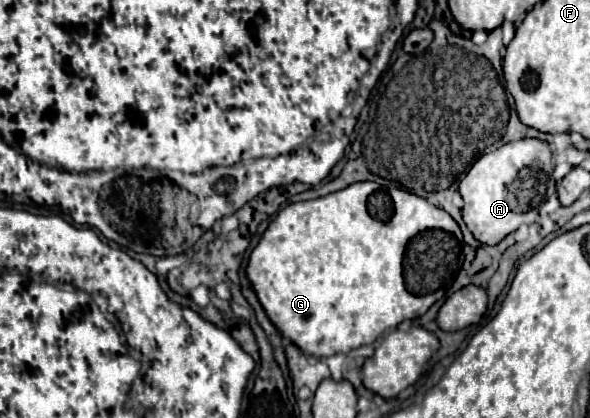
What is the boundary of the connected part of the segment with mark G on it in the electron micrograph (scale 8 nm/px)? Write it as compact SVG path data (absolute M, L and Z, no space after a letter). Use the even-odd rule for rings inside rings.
M363 181L319 199L287 205L261 235L257 247L249 255L245 271L251 289L279 333L305 355L331 357L371 345L387 329L395 329L405 319L421 317L435 301L443 299L463 267L463 263L459 265L463 247L451 247L451 243L462 244L463 235L449 213L403 189ZM439 251L443 257L435 269L429 269L419 261L425 255L437 257Z

